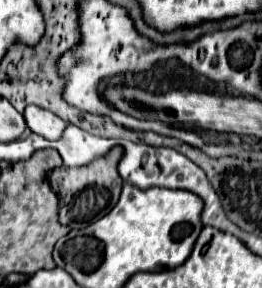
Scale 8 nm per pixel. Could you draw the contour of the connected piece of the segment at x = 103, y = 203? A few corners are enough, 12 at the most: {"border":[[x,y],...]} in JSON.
{"border":[[123,147],[49,175],[59,221],[83,229],[119,201]]}

